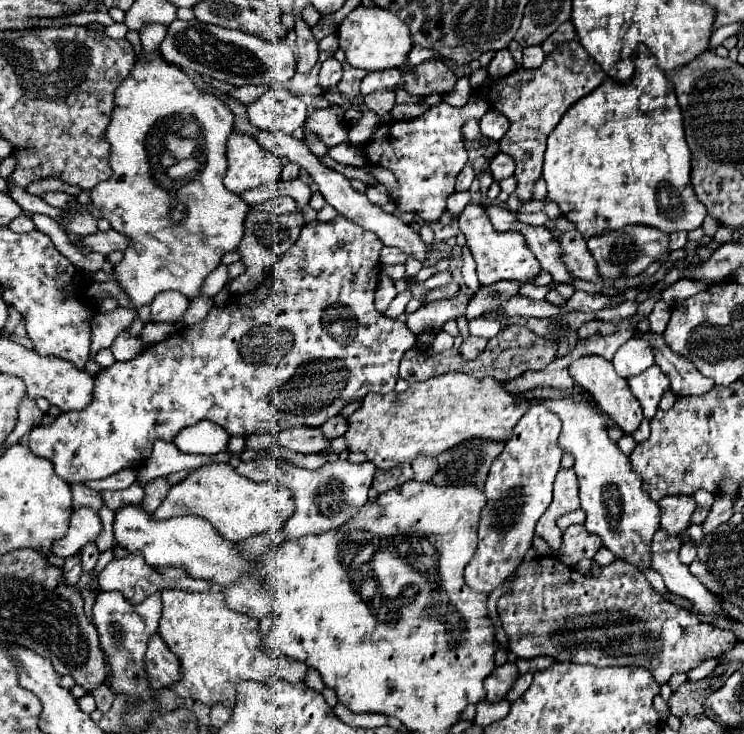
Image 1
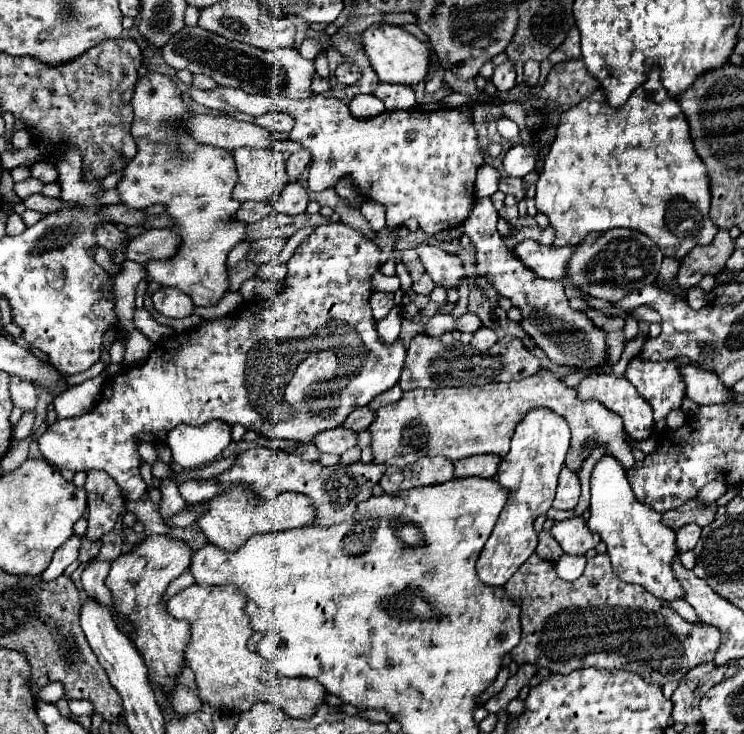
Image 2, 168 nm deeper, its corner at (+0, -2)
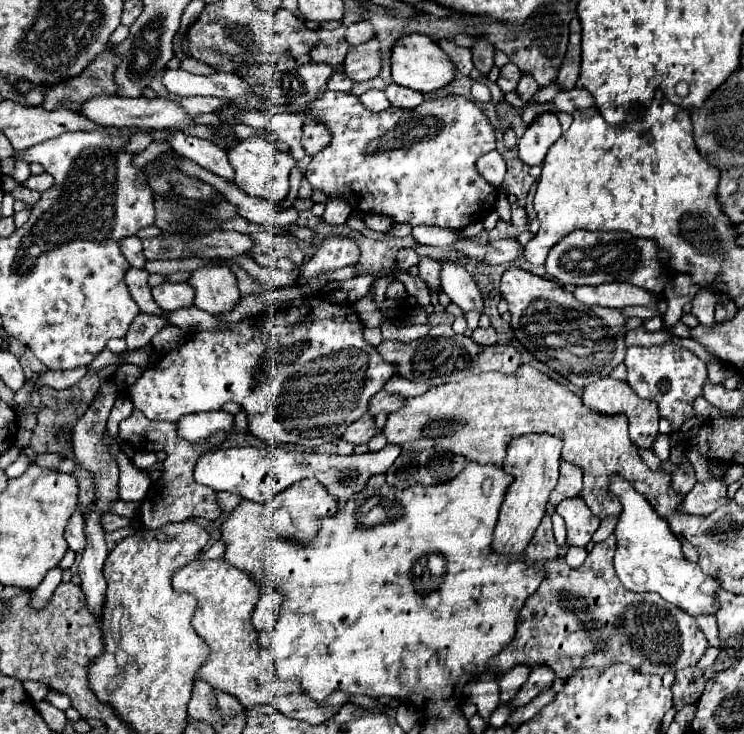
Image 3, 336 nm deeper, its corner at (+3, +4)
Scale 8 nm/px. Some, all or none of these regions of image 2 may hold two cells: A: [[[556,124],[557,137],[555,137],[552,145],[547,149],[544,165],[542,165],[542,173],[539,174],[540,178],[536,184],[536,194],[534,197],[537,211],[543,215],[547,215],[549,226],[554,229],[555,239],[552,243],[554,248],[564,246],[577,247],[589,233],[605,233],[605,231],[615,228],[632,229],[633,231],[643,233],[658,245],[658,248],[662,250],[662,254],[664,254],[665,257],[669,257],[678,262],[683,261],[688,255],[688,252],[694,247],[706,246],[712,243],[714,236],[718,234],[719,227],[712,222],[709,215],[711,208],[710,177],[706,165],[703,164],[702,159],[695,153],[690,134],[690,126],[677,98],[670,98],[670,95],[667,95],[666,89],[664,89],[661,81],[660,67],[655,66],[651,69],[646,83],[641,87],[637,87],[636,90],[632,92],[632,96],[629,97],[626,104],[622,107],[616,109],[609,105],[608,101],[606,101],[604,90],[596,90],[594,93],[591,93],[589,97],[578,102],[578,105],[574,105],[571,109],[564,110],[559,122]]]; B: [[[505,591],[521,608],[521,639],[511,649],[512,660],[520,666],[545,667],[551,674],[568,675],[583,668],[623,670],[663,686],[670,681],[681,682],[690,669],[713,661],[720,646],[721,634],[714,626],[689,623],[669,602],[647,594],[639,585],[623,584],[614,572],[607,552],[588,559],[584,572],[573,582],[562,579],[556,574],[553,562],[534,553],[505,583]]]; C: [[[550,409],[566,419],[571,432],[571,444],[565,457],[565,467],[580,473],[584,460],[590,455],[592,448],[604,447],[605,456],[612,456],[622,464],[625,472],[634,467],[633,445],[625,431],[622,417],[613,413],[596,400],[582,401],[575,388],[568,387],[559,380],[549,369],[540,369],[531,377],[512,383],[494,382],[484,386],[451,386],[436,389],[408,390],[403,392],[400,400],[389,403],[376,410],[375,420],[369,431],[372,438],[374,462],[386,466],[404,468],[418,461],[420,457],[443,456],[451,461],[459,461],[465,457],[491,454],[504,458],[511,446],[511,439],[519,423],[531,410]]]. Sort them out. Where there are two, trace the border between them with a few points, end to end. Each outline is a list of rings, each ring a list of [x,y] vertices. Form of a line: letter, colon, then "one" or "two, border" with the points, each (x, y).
A: one
B: one
C: one

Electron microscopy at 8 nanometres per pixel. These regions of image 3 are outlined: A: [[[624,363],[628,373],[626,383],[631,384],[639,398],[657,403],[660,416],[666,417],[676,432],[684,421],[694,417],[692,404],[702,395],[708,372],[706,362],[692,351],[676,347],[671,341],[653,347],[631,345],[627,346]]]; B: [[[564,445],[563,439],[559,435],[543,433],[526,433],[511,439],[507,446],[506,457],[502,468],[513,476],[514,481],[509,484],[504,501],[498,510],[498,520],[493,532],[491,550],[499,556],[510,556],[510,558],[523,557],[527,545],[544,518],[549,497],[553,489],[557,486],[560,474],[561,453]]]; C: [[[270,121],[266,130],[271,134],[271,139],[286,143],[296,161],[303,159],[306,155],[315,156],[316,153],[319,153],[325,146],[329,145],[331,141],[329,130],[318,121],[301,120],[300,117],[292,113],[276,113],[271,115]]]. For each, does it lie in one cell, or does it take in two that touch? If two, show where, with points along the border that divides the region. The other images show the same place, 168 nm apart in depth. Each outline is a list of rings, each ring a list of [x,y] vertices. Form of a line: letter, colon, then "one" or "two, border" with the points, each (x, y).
A: one
B: one
C: two, border (305, 120), (301, 128), (300, 142), (306, 154)

